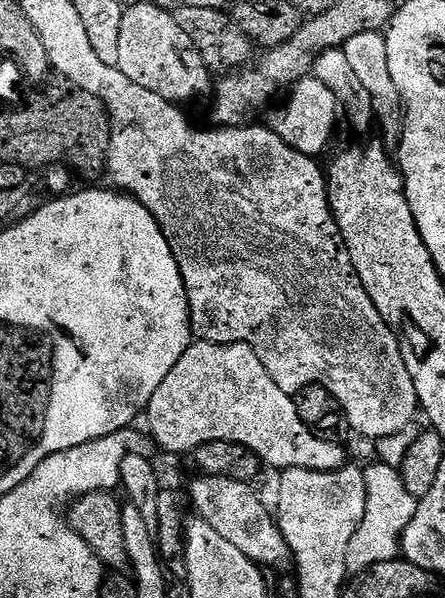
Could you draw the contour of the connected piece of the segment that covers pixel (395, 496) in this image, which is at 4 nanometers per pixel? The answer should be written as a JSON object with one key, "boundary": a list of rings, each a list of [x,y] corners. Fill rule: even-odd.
{"boundary":[[[379,463],[364,468],[365,484],[368,486],[367,509],[347,547],[345,568],[350,573],[361,575],[381,562],[390,561],[400,552],[400,540],[416,511],[416,498],[409,494],[402,483],[398,468]]]}

